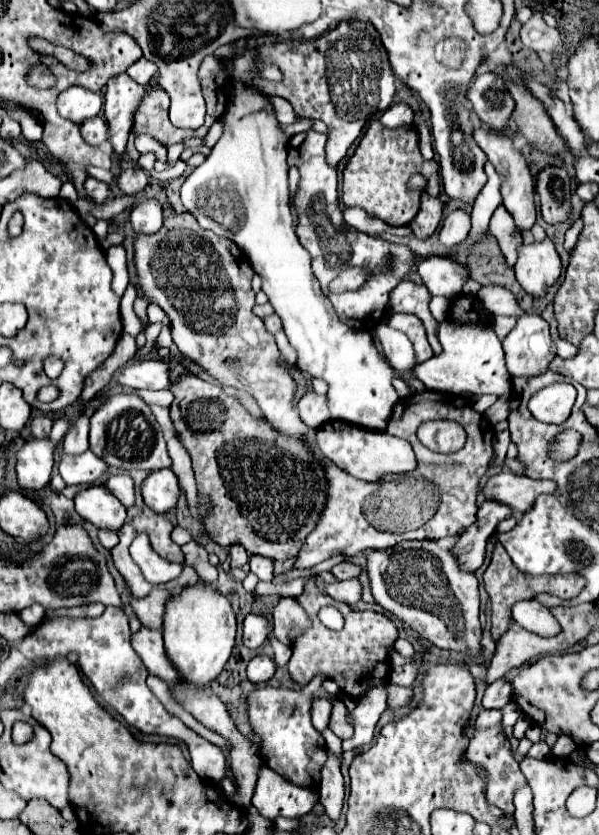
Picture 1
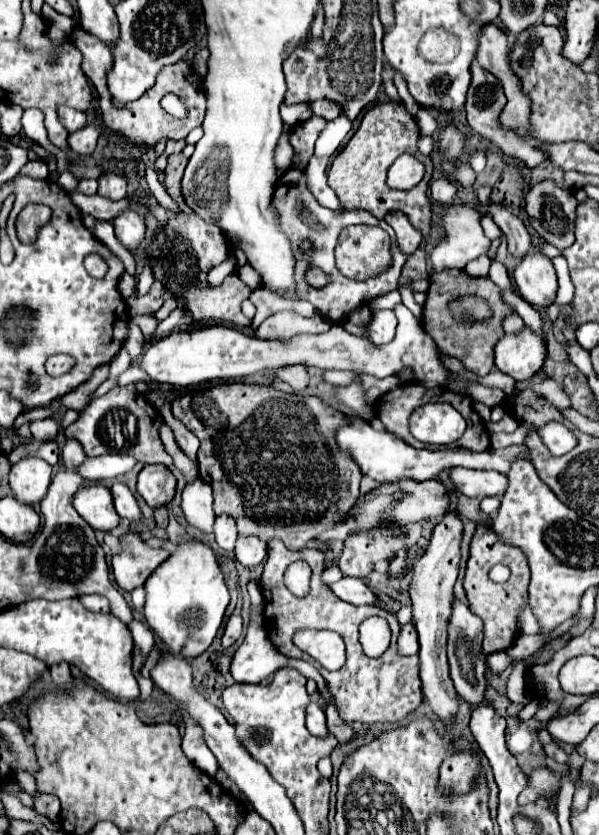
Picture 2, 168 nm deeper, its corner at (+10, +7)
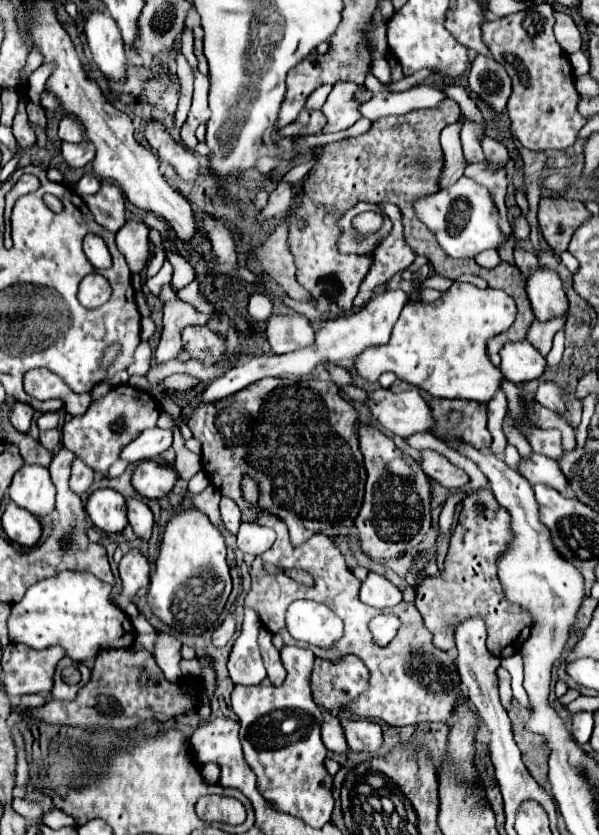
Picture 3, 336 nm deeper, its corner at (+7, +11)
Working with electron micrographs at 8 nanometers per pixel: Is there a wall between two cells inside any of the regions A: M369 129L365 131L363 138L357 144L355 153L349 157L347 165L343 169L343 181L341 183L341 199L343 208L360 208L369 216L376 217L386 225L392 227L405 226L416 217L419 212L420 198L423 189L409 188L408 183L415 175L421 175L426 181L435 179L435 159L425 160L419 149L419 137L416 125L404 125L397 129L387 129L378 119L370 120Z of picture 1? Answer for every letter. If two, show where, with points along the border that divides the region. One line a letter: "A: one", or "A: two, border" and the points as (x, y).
A: one

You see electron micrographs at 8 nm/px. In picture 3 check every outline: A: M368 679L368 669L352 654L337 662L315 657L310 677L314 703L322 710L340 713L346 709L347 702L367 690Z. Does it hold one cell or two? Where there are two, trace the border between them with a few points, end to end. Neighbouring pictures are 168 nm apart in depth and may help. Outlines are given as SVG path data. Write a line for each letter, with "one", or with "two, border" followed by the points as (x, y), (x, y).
A: one

